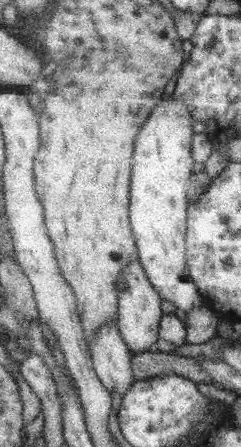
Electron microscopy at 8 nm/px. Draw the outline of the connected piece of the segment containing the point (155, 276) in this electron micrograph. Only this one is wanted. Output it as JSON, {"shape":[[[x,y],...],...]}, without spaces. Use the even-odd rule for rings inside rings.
{"shape":[[[172,95],[167,100],[161,99],[147,115],[143,126],[139,129],[139,134],[134,140],[128,196],[128,219],[134,245],[138,252],[136,258],[149,284],[160,296],[160,300],[171,302],[179,315],[183,315],[205,302],[190,279],[185,262],[186,208],[189,204],[186,197],[186,185],[194,163],[191,156],[191,135],[197,129],[197,125],[190,118],[188,106],[184,102],[172,100]]]}

